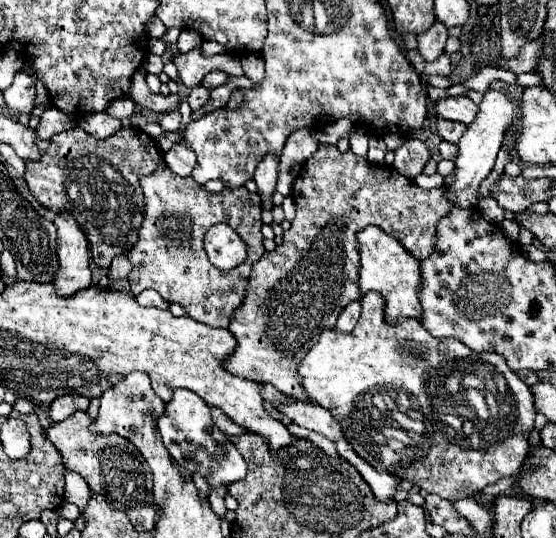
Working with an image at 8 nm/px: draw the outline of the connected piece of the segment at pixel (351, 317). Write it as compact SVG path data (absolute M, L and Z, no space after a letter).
M359 301L349 303L349 305L341 311L335 329L337 329L339 333L351 333L353 327L355 327L355 323L357 323L357 319L359 319L359 313L361 313L361 303L359 303Z

